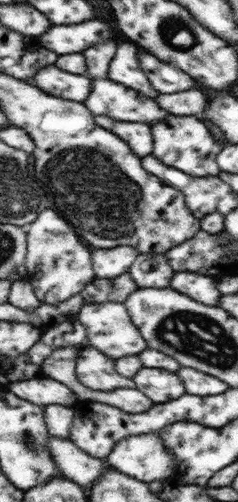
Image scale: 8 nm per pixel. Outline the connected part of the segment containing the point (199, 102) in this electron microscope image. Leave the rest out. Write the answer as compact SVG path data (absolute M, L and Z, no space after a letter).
M191 89L191 91L179 91L177 93L169 93L169 95L159 95L157 103L159 103L161 109L169 111L171 115L197 117L199 113L203 114L205 112L208 101L201 91Z

